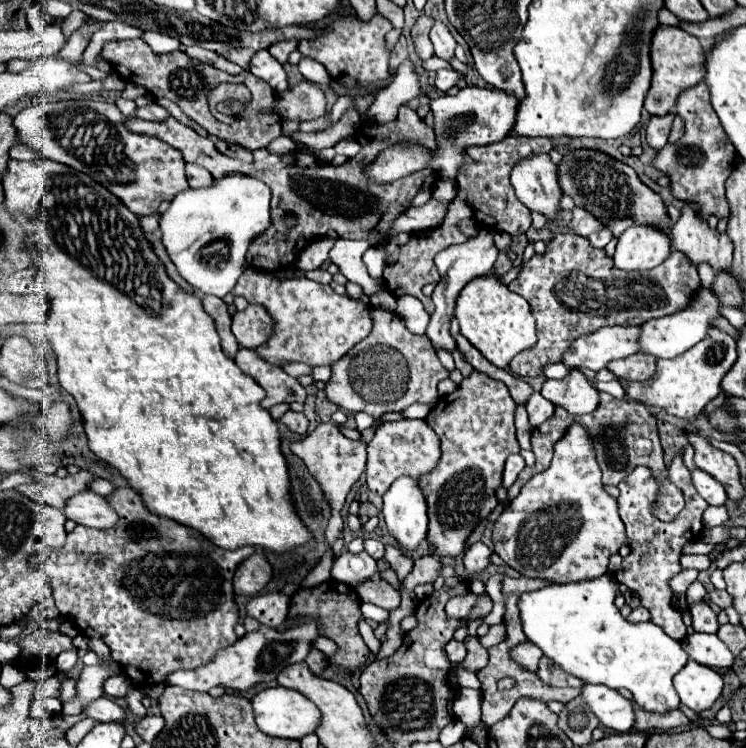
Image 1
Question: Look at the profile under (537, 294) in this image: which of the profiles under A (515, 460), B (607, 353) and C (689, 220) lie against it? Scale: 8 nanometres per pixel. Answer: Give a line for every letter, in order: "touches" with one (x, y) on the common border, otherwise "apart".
A: apart
B: touches (593, 332)
C: touches (685, 256)

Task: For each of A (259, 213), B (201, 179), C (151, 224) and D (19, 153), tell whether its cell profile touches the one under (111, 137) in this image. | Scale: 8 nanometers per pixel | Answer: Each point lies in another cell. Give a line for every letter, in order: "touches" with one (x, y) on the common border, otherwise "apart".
A: touches (180, 191)
B: touches (186, 176)
C: touches (147, 214)
D: touches (30, 147)

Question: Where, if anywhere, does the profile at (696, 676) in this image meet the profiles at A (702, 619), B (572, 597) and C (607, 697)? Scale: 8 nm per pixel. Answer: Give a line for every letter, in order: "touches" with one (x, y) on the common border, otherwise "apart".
A: apart
B: touches (673, 683)
C: apart

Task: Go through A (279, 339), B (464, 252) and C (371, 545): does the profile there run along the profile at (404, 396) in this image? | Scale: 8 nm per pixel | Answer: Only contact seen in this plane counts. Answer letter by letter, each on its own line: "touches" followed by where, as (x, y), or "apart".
A: touches (359, 341)
B: touches (430, 343)
C: apart

